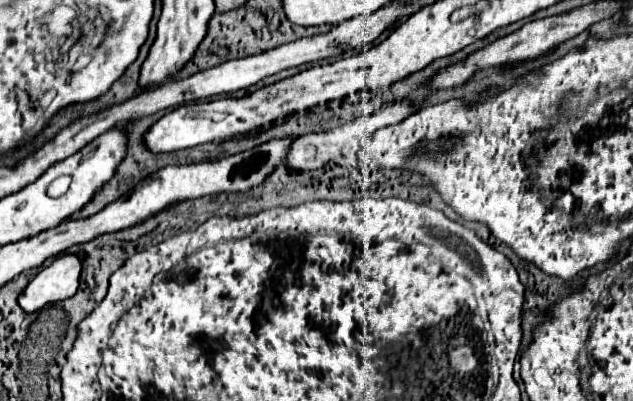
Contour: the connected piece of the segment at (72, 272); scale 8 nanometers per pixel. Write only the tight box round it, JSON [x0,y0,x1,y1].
[18,255,80,313]

